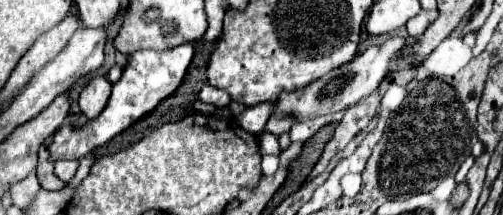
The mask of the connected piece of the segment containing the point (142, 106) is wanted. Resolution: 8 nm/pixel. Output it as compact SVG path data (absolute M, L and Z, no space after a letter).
M182 44L182 46L170 48L166 52L142 50L138 54L128 56L128 64L122 72L122 78L112 88L112 96L108 100L108 106L104 108L104 114L100 118L88 120L82 128L72 128L70 124L62 126L54 134L54 140L50 144L52 160L58 160L60 156L80 158L80 156L92 152L94 148L106 144L108 140L112 140L114 136L124 132L132 122L140 120L144 114L154 110L164 98L174 94L174 90L180 86L180 82L186 74L186 68L192 62L192 56L194 56L192 44Z

